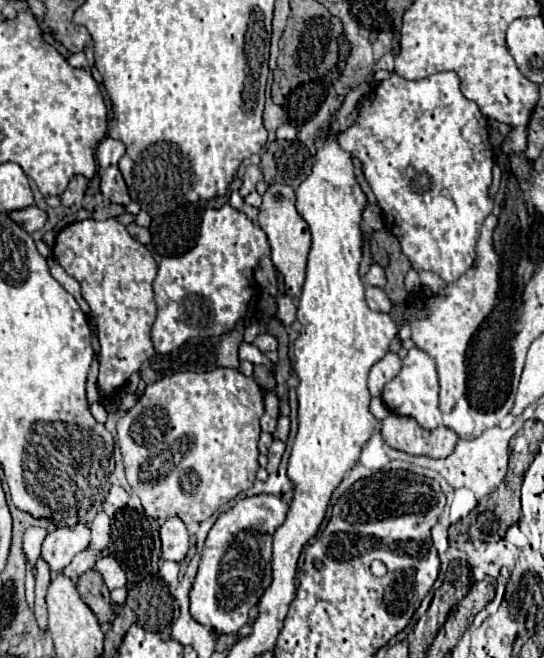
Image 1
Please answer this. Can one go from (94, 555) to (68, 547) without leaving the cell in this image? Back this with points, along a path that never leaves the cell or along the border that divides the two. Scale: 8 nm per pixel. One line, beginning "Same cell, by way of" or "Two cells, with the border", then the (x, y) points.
Two cells, with the border (63, 571), (63, 568), (66, 568), (73, 561), (73, 558), (79, 552), (82, 552), (85, 548), (89, 547)

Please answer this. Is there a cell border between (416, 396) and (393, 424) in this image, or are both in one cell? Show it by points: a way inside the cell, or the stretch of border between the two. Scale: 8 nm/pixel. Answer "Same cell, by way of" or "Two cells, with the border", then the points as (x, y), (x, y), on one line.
Two cells, with the border (390, 413), (410, 416), (427, 430), (434, 430), (443, 425)

